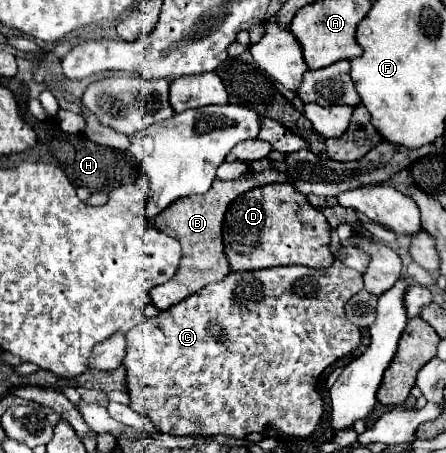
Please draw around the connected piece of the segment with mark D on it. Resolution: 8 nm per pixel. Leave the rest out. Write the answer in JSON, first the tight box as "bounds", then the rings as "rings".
{"bounds":[224,183,334,271],"rings":[[[292,183],[254,187],[234,199],[224,217],[224,251],[232,271],[268,269],[276,265],[320,269],[334,263],[330,251],[330,223],[302,193],[294,191]]]}

